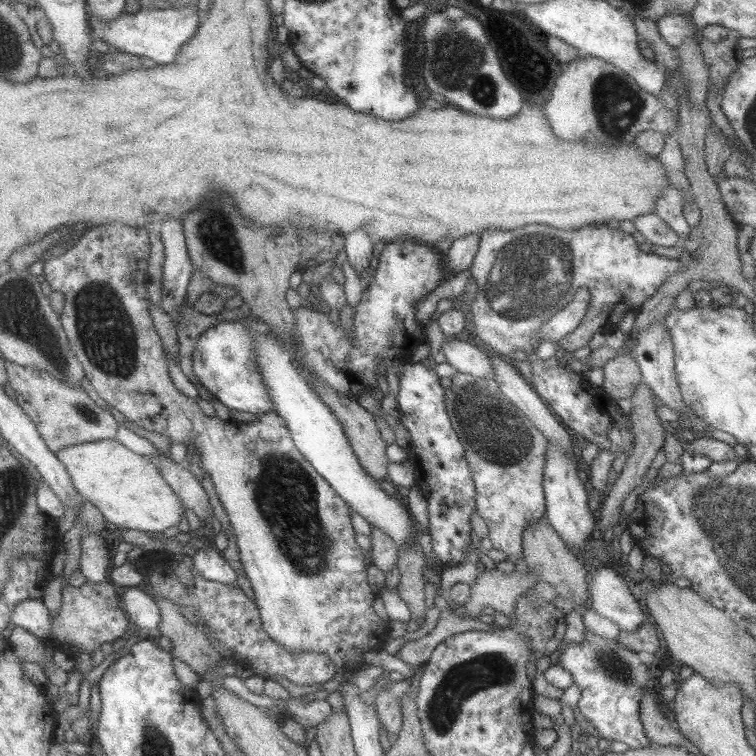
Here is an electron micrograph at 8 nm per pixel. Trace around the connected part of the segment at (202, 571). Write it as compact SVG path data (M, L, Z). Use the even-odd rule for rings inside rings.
M217 548L194 549L191 560L195 571L205 580L221 582L227 586L236 584L234 568L225 561Z

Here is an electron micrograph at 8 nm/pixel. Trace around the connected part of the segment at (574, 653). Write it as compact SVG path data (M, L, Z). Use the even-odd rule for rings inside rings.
M583 632L583 642L577 646L569 646L561 653L554 654L555 664L566 669L573 680L573 686L580 689L580 696L575 708L590 721L600 738L608 742L623 742L629 749L652 746L639 717L639 704L644 688L651 687L651 672L642 664L637 653L625 649L618 641L605 641L592 636L591 632Z

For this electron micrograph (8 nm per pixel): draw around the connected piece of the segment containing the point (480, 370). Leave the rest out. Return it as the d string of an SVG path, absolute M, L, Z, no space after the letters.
M443 336L440 352L445 357L445 362L459 372L465 372L477 378L493 377L493 365L482 349L472 340L459 340Z

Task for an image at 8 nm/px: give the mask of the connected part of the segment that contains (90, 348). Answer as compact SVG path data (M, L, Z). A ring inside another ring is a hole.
M107 224L97 225L95 228L87 228L79 241L63 254L53 256L45 261L42 267L40 279L44 279L49 284L51 291L59 291L65 300L64 306L60 312L60 325L65 333L69 349L73 351L73 356L77 357L85 378L89 380L91 386L95 389L98 396L103 399L108 405L115 408L123 414L128 420L145 428L145 430L153 430L159 432L160 435L169 437L173 444L186 444L191 440L194 452L198 451L201 468L205 472L215 489L217 498L224 508L227 518L230 522L230 528L236 538L236 546L238 548L241 568L245 576L249 579L250 588L253 590L254 603L258 608L260 621L262 622L263 630L268 634L268 638L273 640L279 647L298 651L299 653L324 653L331 660L334 668L343 669L346 665L349 668L357 667L362 662L364 652L370 652L374 649L381 649L384 641L388 641L388 620L381 619L375 615L371 604L377 594L374 594L367 583L367 573L365 569L365 558L361 554L361 548L355 543L354 530L350 523L349 506L347 503L337 496L337 493L329 486L329 483L315 472L311 463L303 459L303 456L297 451L297 447L293 444L283 419L277 416L272 410L266 413L257 413L257 419L248 424L242 424L243 428L239 428L239 424L231 424L231 422L220 420L218 418L206 416L194 399L187 398L185 394L179 392L167 372L166 352L162 346L161 339L157 332L151 312L149 312L149 300L147 293L148 277L147 265L150 255L150 243L148 242L148 233L145 228L135 228L126 226L125 224Z

